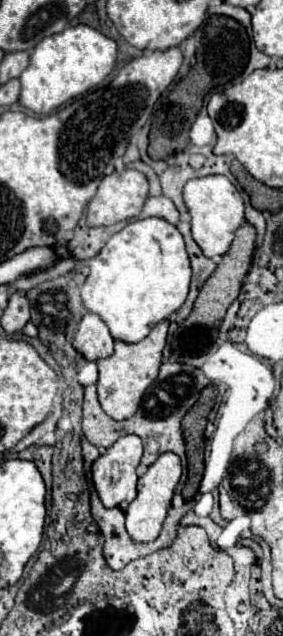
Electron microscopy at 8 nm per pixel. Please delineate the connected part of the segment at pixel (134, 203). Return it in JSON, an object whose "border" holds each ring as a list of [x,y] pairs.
{"border":[[[135,169],[115,171],[105,177],[87,207],[87,225],[113,225],[141,213],[149,197],[147,177]]]}

